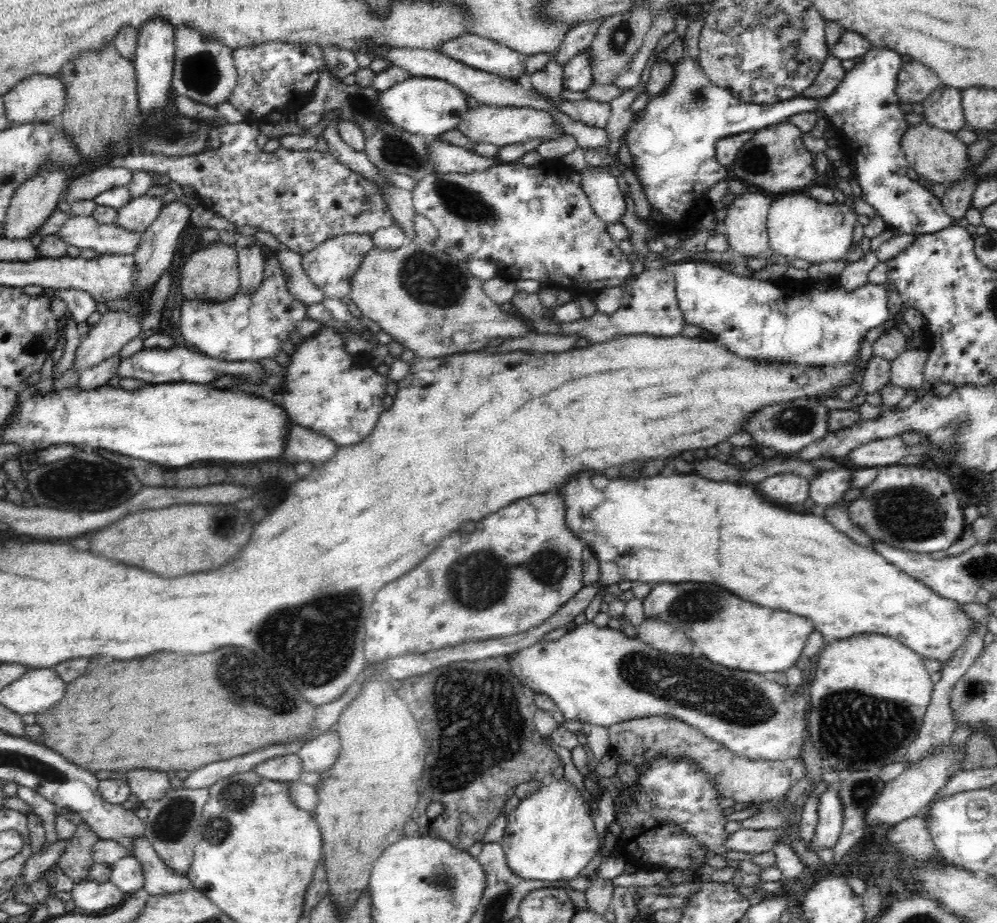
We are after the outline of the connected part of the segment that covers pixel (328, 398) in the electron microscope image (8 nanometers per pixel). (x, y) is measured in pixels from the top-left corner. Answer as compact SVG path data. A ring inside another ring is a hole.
M321 324L320 330L296 344L296 351L285 368L282 376L286 382L275 392L275 397L282 397L281 404L284 411L294 424L311 429L322 436L326 436L338 447L348 447L362 442L378 423L380 416L385 412L383 398L386 396L386 384L389 380L375 371L372 365L358 364L358 356L352 356L344 351L344 336L338 330Z

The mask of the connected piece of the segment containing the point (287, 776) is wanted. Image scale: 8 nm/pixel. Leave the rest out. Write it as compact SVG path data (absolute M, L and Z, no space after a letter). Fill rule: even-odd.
M288 753L256 764L253 772L267 780L288 783L300 778L304 772L302 768L304 767L302 767L302 761L298 758L297 753Z

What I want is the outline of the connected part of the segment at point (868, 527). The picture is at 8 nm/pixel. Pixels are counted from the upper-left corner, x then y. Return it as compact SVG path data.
M890 465L878 468L878 475L874 481L863 488L860 497L847 506L851 521L871 539L880 539L894 548L906 551L929 554L936 550L950 548L966 528L963 507L954 493L950 478L937 465Z

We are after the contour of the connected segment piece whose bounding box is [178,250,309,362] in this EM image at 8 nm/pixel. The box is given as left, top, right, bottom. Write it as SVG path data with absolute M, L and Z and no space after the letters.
M271 250L267 255L264 268L265 278L254 294L238 294L220 303L182 299L178 327L185 339L184 345L212 358L230 362L276 358L282 343L289 340L290 332L296 330L298 323L309 318L308 306L290 295L287 275L276 252Z

